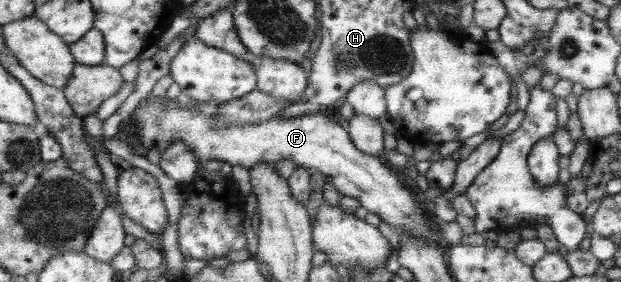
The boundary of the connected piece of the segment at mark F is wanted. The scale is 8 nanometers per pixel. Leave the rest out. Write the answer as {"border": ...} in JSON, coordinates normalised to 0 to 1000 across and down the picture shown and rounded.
{"border":[[[243,333],[217,397],[209,436],[217,447],[222,504],[232,539],[272,532],[279,511],[295,496],[308,539],[314,539],[327,574],[353,567],[372,589],[388,589],[399,603],[414,599],[428,578],[448,578],[451,567],[470,567],[478,589],[498,603],[519,606],[535,631],[538,660],[554,688],[581,716],[594,752],[614,759],[620,787],[644,809],[644,823],[659,819],[684,848],[697,844],[697,816],[684,794],[683,748],[668,745],[668,702],[649,660],[639,599],[618,574],[614,557],[591,546],[581,532],[565,482],[557,433],[538,433],[520,394],[510,404],[491,404],[483,415],[452,418],[449,408],[398,443],[359,443],[349,422],[353,401],[343,383],[306,390],[293,362],[293,344],[269,355]]]}

